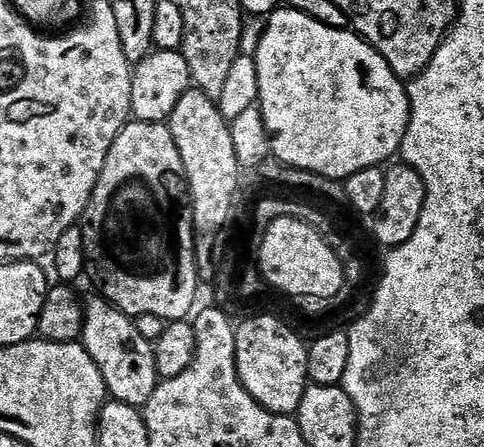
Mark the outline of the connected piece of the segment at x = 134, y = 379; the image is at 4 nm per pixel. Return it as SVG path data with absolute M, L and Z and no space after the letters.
M96 296L87 306L84 305L83 311L81 344L98 366L110 397L135 409L142 409L159 383L154 347L141 337L136 323L106 299Z

